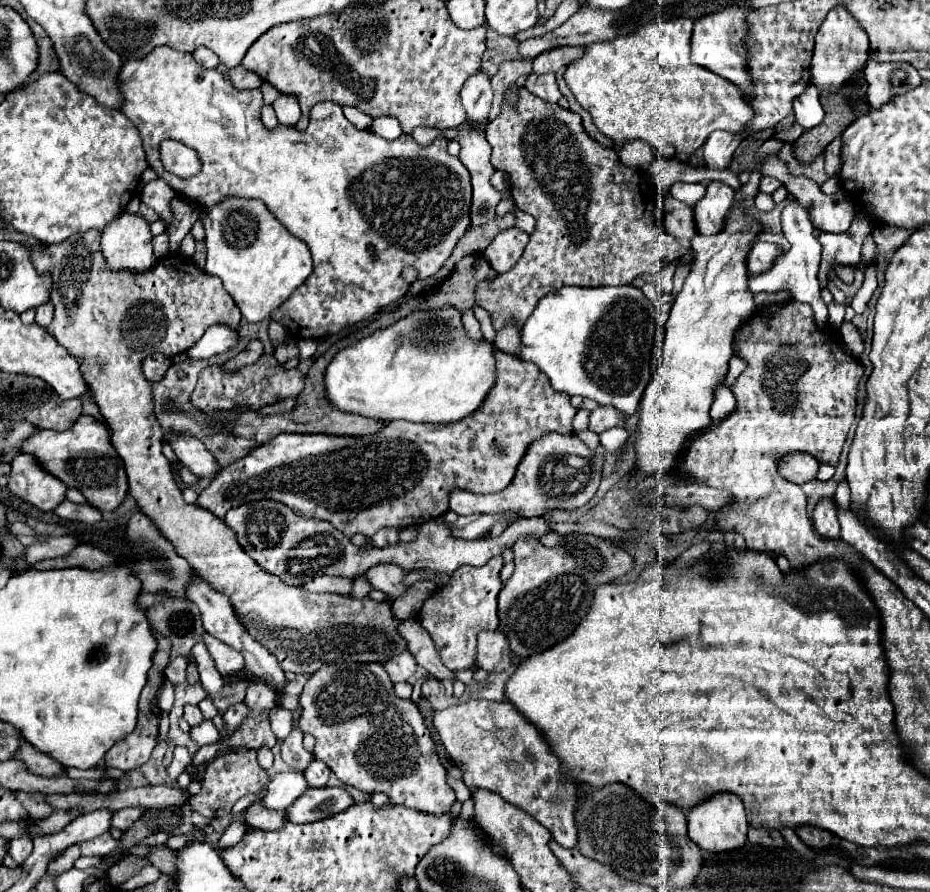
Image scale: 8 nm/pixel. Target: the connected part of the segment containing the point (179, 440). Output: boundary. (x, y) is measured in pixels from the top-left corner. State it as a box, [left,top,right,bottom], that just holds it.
[168,436,220,480]

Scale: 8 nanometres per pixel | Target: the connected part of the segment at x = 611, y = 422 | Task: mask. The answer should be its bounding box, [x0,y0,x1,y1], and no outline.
[590,406,626,434]

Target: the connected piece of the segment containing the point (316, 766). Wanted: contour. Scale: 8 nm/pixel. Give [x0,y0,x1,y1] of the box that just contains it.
[304,760,330,788]

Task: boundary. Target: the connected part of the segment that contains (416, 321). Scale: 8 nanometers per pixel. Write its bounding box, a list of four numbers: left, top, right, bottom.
[324,308,496,424]

